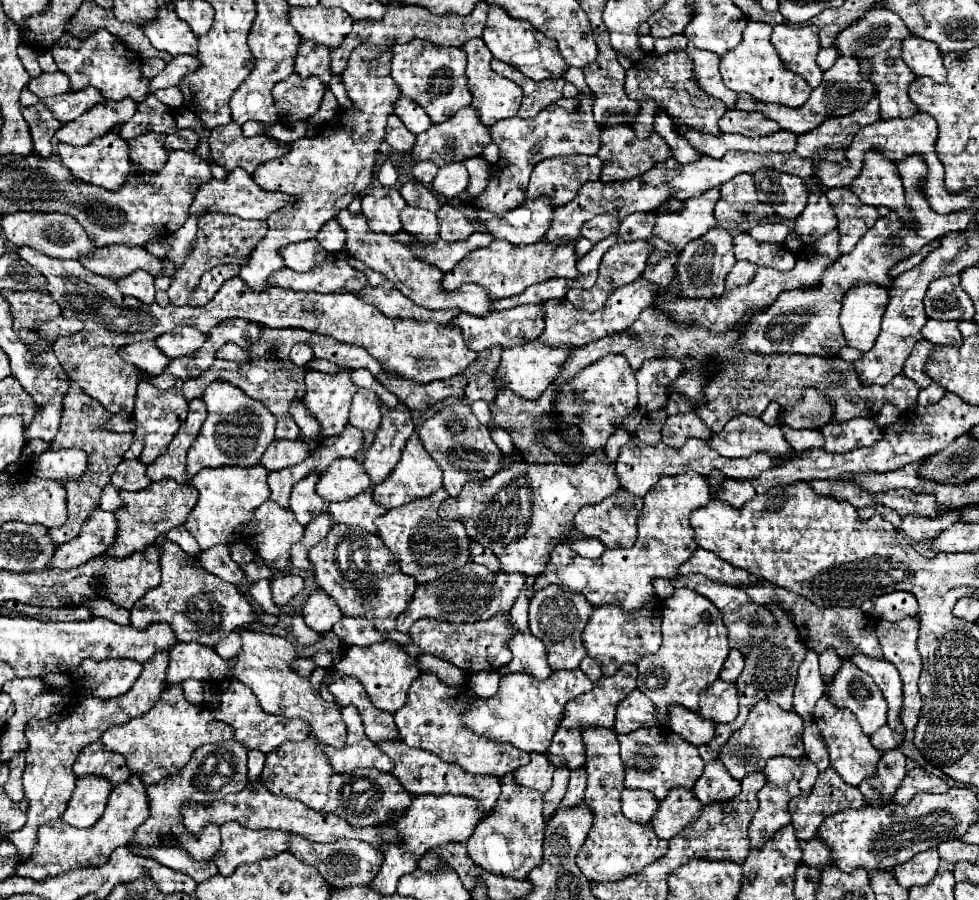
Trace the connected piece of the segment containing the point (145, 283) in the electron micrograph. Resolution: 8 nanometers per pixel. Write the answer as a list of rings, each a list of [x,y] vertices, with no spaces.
[[[137,270],[125,278],[121,278],[117,282],[119,290],[127,296],[133,296],[133,298],[139,298],[141,302],[145,304],[153,304],[155,302],[155,288],[153,288],[153,276],[143,272],[143,270]]]

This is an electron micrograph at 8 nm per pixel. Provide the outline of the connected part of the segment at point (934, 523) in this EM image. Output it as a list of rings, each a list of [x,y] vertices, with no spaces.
[[[955,510],[953,514],[945,514],[941,518],[903,518],[901,530],[915,542],[933,540],[935,534],[941,534],[947,526],[961,520],[961,510]]]

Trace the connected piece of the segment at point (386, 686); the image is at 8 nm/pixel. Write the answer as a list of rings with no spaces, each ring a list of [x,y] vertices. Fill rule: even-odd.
[[[377,642],[373,646],[351,646],[345,658],[337,666],[333,666],[331,672],[359,678],[367,694],[371,696],[371,702],[379,710],[385,710],[391,714],[405,704],[409,686],[415,682],[415,678],[421,676],[421,670],[417,668],[417,658],[409,658],[409,654],[401,650],[401,644],[395,644],[395,642]]]

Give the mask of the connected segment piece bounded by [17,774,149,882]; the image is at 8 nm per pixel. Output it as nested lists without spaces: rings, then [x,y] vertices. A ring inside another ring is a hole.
[[[133,774],[129,782],[123,782],[111,792],[109,802],[105,806],[105,814],[91,828],[79,830],[65,824],[61,818],[41,826],[37,832],[37,844],[32,852],[33,855],[17,868],[17,874],[31,878],[35,882],[43,882],[47,876],[57,876],[69,872],[71,868],[103,866],[109,860],[109,854],[117,846],[125,846],[129,842],[135,828],[141,826],[147,820],[147,816],[149,816],[149,806],[147,806],[145,786],[137,778],[137,774]]]

